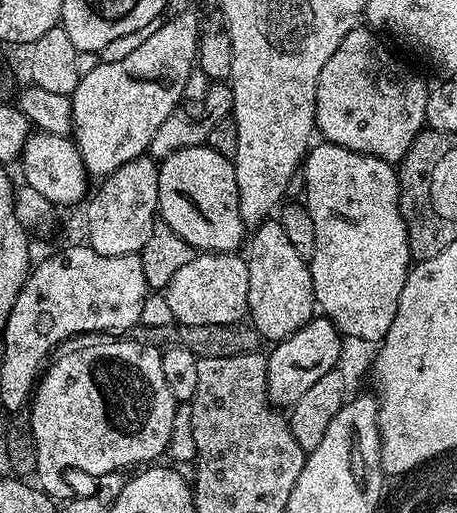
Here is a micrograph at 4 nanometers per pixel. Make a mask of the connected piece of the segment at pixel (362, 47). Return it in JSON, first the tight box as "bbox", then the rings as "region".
{"bbox":[315,24,429,164],"region":[[[360,24],[349,31],[345,40],[341,40],[337,52],[333,52],[329,60],[325,60],[321,76],[317,76],[315,130],[319,134],[323,133],[321,138],[324,142],[332,142],[341,148],[349,148],[353,152],[377,156],[386,162],[398,164],[405,152],[409,152],[413,140],[425,128],[429,86],[409,67],[402,66],[383,47],[383,42],[378,36],[380,37],[374,29]]]}

